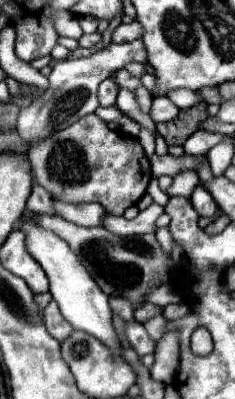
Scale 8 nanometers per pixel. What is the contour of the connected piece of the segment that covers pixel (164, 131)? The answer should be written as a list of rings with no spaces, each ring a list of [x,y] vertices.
[[[200,102],[192,108],[180,110],[178,118],[172,122],[158,124],[158,134],[166,140],[168,146],[182,146],[190,134],[194,134],[200,126],[200,122],[208,116],[208,104]]]

